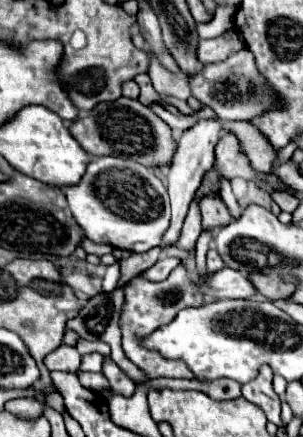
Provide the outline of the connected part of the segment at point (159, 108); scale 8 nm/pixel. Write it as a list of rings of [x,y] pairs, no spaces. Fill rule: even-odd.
[[[154,102],[154,104],[150,104],[150,108],[158,114],[162,120],[164,120],[171,128],[172,130],[172,136],[173,139],[178,142],[180,139],[180,136],[182,135],[183,131],[187,130],[188,128],[191,128],[196,124],[198,121],[198,118],[196,115],[190,115],[190,116],[176,116],[168,112],[162,104],[158,104],[158,102]],[[193,119],[193,124],[191,120]]]

